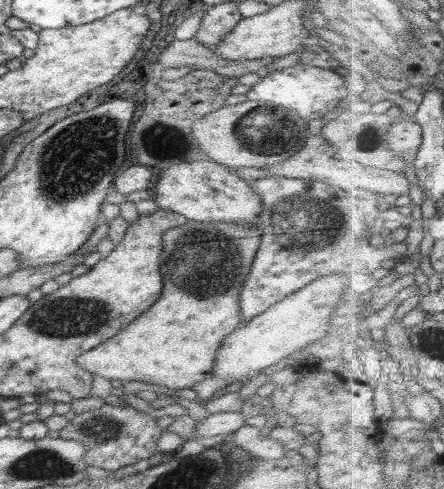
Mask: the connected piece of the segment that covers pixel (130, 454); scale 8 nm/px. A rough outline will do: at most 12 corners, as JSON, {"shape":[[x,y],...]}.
{"shape":[[132,406],[77,414],[59,437],[115,471],[154,456],[162,429]]}

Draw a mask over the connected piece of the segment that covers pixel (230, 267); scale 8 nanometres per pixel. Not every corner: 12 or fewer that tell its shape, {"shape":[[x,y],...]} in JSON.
{"shape":[[245,222],[163,235],[164,292],[76,358],[180,390],[211,378],[261,244]]}

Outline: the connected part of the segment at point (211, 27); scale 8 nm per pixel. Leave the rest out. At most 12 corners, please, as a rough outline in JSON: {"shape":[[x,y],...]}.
{"shape":[[236,1],[208,6],[195,39],[210,49],[243,17]]}

